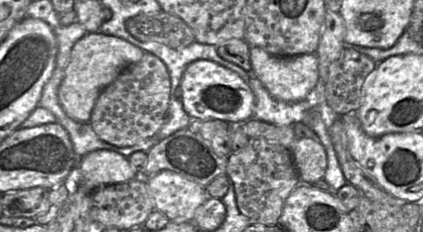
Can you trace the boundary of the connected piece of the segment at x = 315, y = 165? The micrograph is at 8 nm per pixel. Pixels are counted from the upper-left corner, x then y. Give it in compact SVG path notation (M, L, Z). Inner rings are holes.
M299 138L288 149L292 155L299 179L304 182L322 180L326 171L327 159L319 141Z

